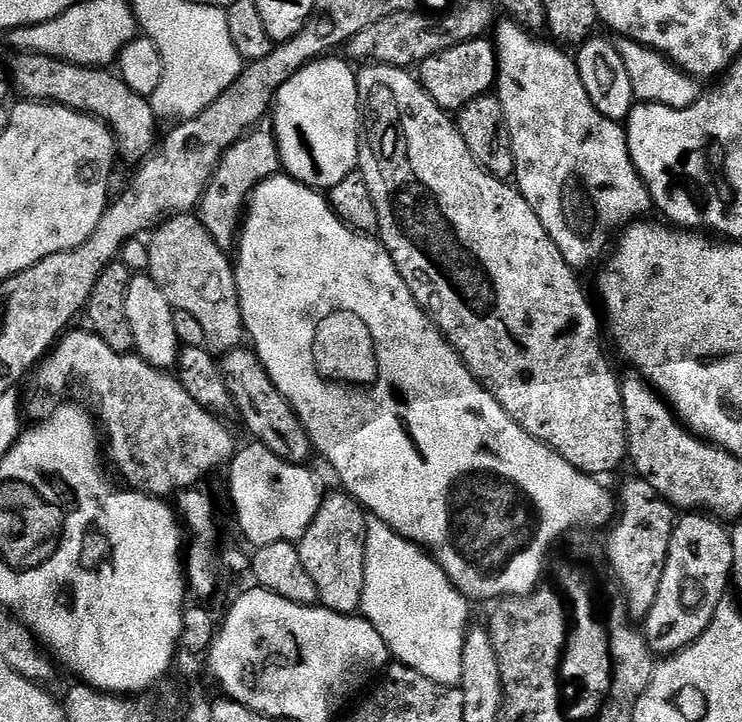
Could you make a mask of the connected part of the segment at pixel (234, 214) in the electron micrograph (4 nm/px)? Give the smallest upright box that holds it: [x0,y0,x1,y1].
[198,127,282,250]

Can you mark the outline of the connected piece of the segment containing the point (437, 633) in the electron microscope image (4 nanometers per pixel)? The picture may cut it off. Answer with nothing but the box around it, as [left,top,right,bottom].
[359,520,470,685]

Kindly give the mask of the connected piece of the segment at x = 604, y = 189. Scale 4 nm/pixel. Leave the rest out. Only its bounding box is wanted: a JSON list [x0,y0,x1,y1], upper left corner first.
[494,18,653,270]

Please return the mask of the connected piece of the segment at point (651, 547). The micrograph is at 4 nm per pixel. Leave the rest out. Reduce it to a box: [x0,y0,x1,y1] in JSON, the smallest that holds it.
[606,476,676,622]

